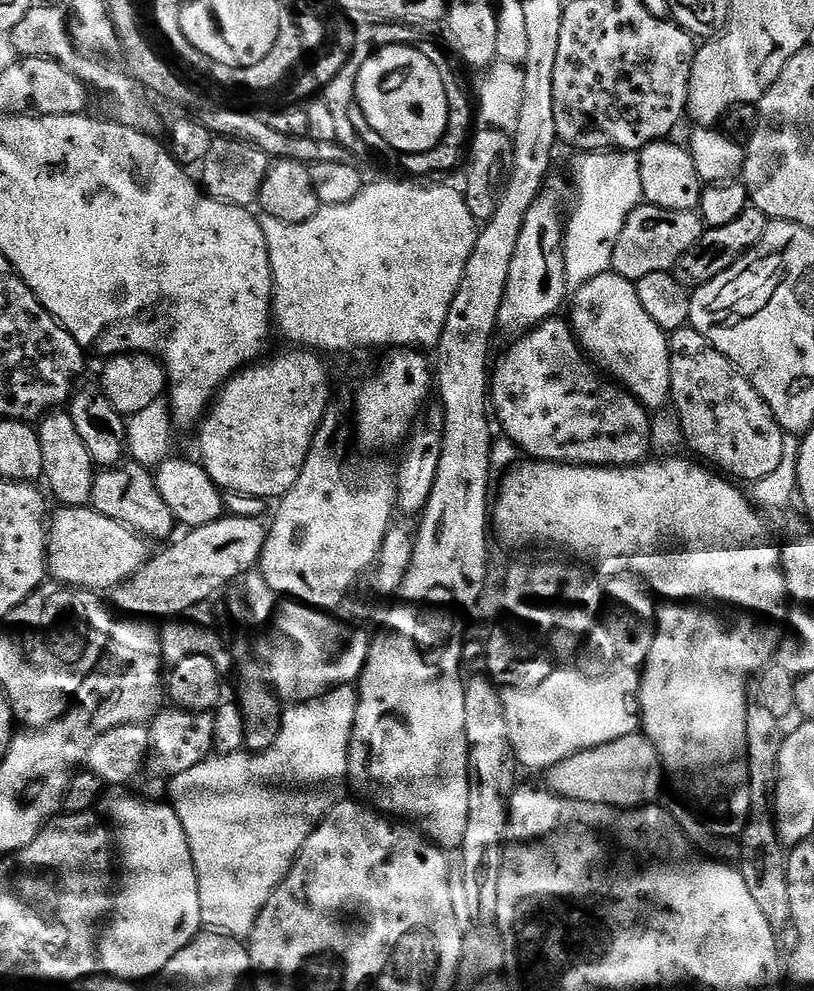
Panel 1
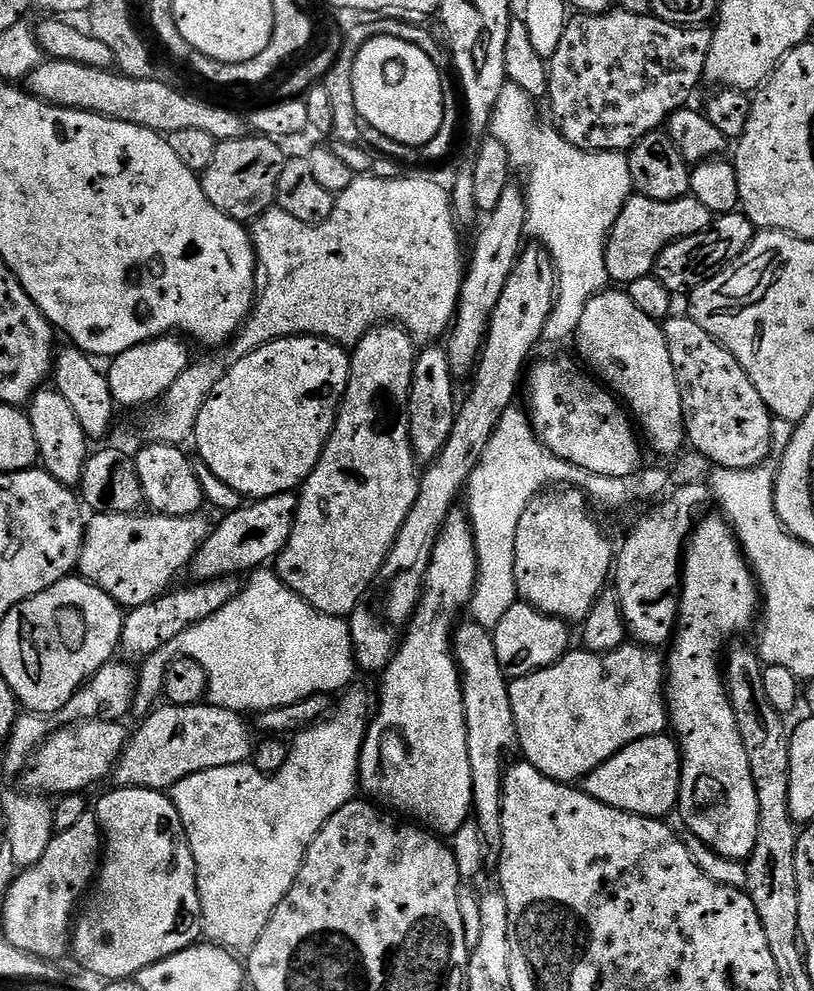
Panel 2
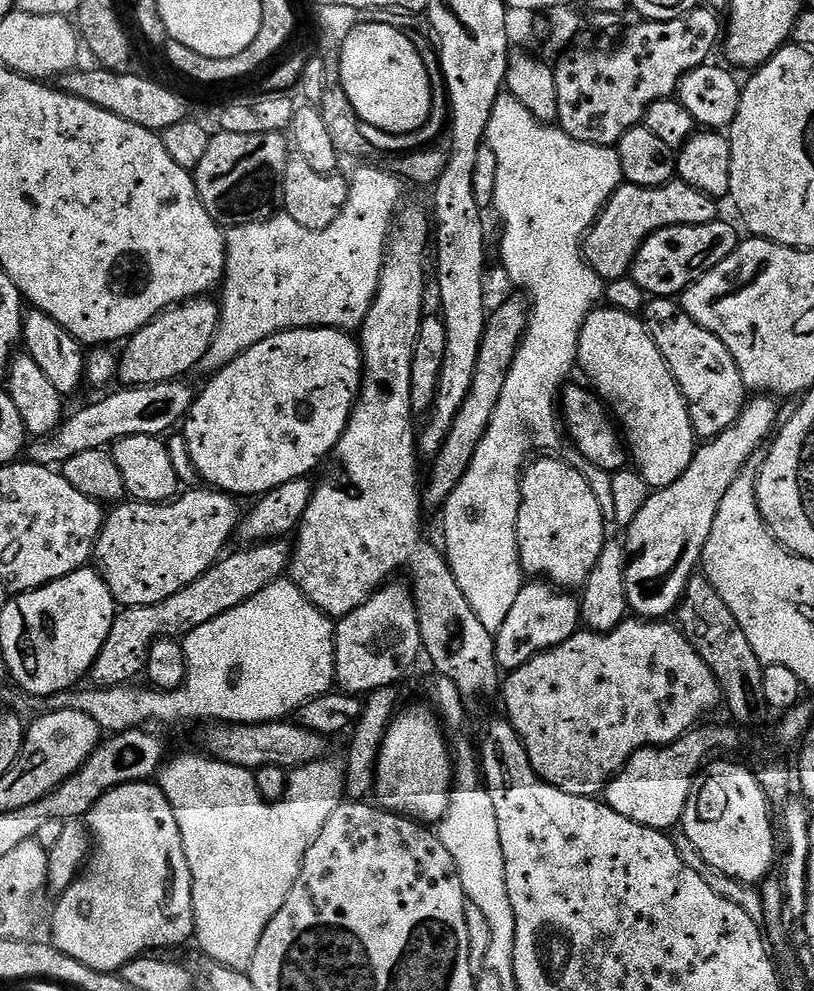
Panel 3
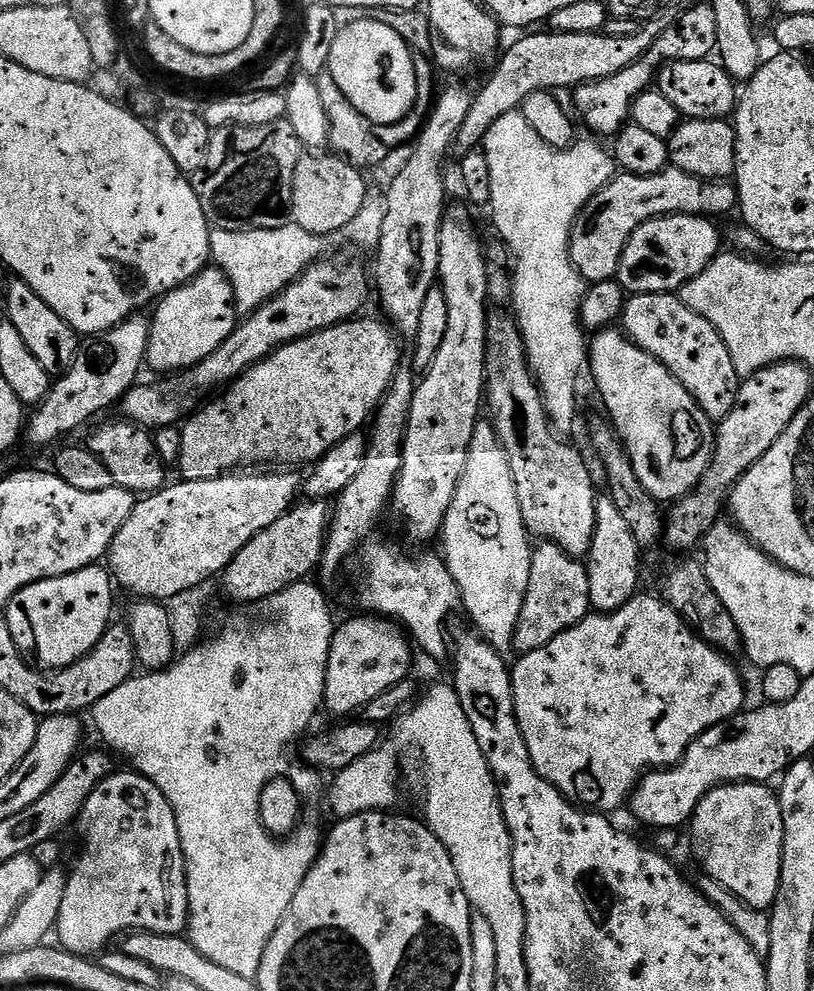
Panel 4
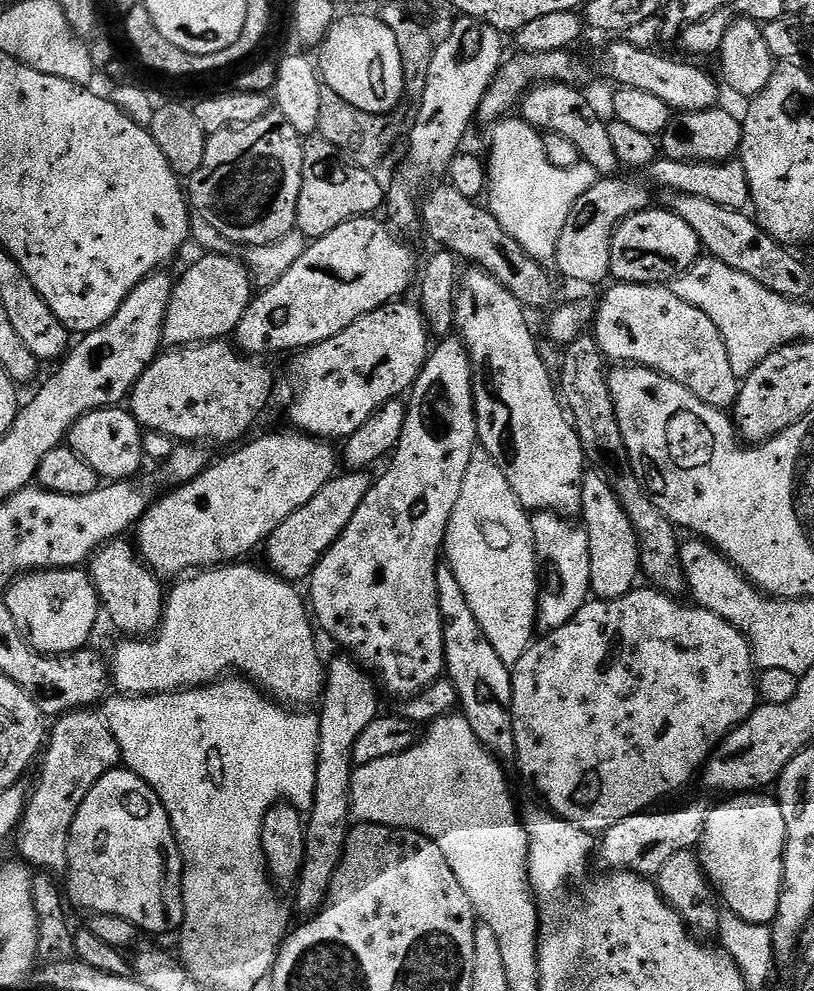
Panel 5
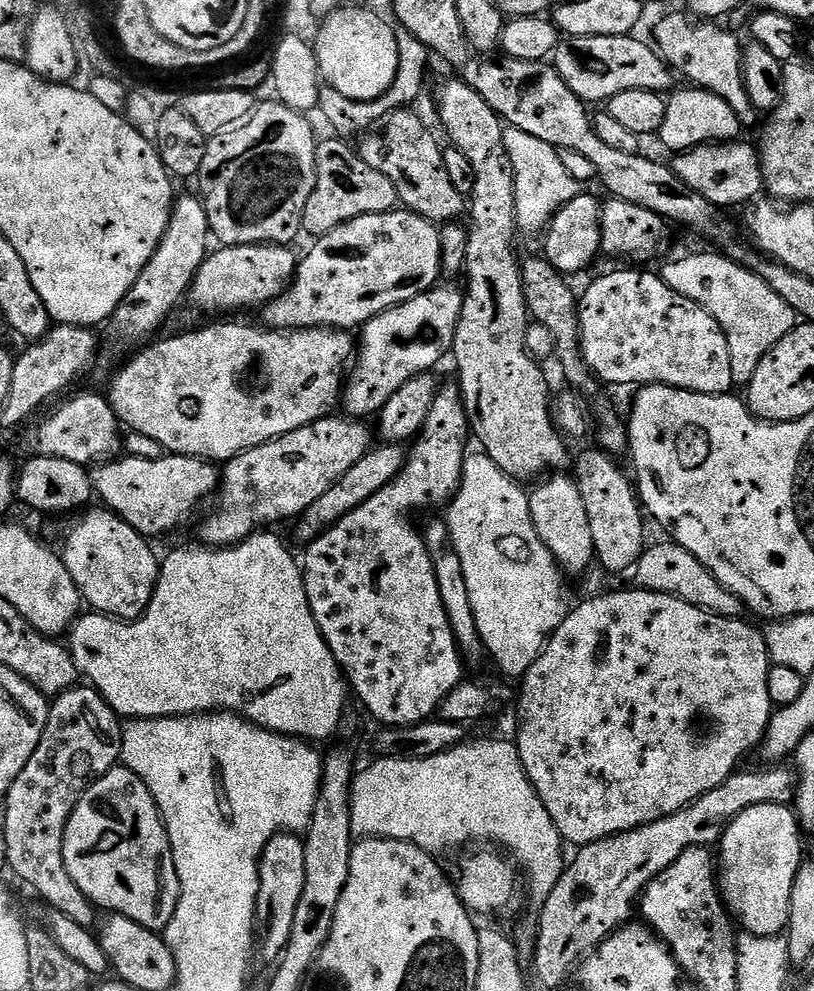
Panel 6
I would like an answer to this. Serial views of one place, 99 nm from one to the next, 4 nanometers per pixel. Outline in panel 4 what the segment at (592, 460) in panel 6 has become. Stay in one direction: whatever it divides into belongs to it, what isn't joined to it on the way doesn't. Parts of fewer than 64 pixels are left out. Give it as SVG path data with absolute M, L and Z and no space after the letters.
M604 494L596 502L596 525L592 548L586 557L586 567L590 578L590 602L597 613L613 612L638 594L640 584L640 543L630 530L630 522L622 518L618 506L614 506L612 497Z

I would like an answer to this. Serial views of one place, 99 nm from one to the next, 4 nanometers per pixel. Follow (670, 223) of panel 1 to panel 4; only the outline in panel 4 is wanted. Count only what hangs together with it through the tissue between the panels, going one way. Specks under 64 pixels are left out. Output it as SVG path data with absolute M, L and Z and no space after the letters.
M671 166L663 168L658 174L649 176L635 176L629 172L617 174L602 191L594 194L594 198L590 198L588 205L580 211L580 216L572 228L570 258L576 269L582 274L582 278L589 285L594 285L615 277L622 258L622 250L626 246L626 242L630 242L630 236L634 234L634 230L638 230L638 226L659 216L677 214L717 218L716 216L724 216L727 212L735 213L737 208L736 185L728 180L703 180L694 174L686 174L686 170L678 170Z

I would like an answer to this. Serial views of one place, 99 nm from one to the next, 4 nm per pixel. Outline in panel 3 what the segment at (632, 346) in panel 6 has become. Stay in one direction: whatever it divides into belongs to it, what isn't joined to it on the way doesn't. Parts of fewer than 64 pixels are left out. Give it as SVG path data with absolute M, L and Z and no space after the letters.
M649 299L648 307L642 313L642 319L644 325L648 327L649 334L654 338L658 350L662 350L662 358L666 358L668 369L674 374L680 393L684 395L684 401L688 403L688 413L697 437L707 442L722 434L740 417L745 404L750 399L750 390L744 385L744 379L738 370L738 362L734 362L734 354L730 354L730 350L726 350L724 343L714 334L710 334L710 330L698 326L698 322L694 322L694 318L686 314L683 303L675 299Z

